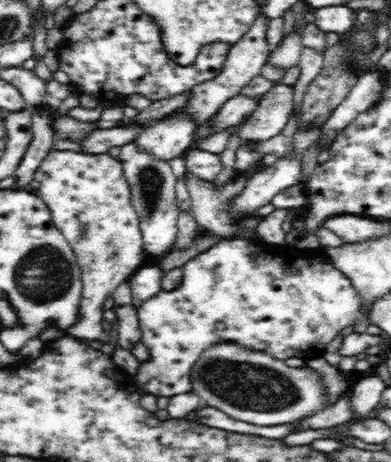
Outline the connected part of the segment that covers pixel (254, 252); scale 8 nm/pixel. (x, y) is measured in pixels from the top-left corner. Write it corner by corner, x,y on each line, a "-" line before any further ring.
224,239
218,244
214,244
212,248
208,248
204,252
197,254
189,260
181,268
183,274
180,286
171,291
160,291
156,296
145,300
137,307
137,315
139,320
139,329
141,330
141,342
148,348
150,358
144,362
139,362
139,368
134,376
134,382
138,388
144,390
147,394
159,396
176,396
176,394
184,394
192,390
192,381
190,381
191,368
198,362
202,352
208,350
218,343
236,343
236,346
244,347
244,350
262,351
276,359
285,360
286,358
302,358
306,362
318,357
322,357
327,344
330,344
338,332
350,324
354,324
361,315
361,298
357,290
352,286
349,278
346,278
340,270
334,268
328,258
324,256
324,250
314,250
308,252
304,250
296,250
296,248
286,248
280,244
268,244
264,240
244,241
241,239

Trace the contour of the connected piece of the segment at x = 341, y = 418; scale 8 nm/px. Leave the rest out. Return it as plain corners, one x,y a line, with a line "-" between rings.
342,395
338,402
329,405
322,411
315,412
312,416
300,419
294,426
294,431
327,429
347,423
352,419
352,407
350,406
352,406
350,396

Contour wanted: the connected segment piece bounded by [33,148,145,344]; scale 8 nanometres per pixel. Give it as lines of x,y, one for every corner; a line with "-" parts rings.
53,148
42,160
34,182
33,189
48,205
54,224
75,252
81,270
79,319
65,334
104,344
110,335
102,329
103,304
122,282
128,282
145,257
138,215
131,205
122,164
108,153
86,154

